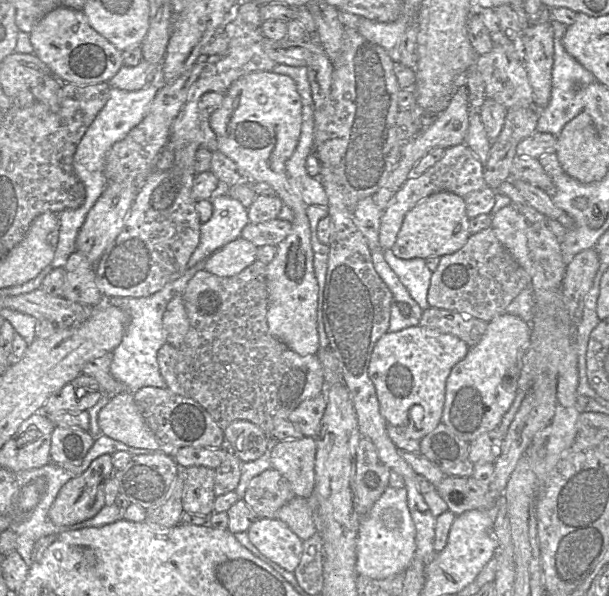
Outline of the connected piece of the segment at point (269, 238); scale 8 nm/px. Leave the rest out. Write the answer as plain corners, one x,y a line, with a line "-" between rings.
279,217
254,224
249,222
242,230
241,237
253,243
257,248
264,245
277,246
291,232
292,223

